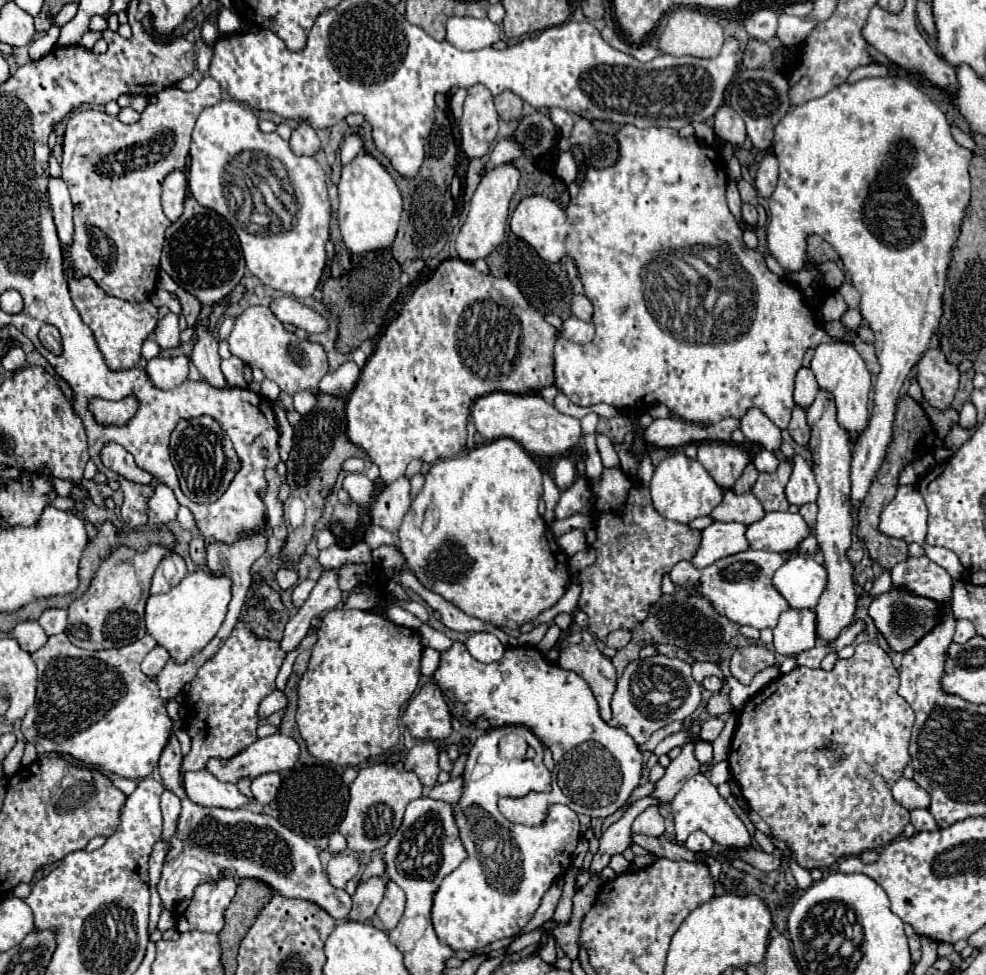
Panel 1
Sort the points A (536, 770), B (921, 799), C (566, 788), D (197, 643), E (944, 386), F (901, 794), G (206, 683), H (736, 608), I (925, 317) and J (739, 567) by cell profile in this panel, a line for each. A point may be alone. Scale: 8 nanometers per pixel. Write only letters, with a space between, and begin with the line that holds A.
A
B F
C
D
E
G
H J
I

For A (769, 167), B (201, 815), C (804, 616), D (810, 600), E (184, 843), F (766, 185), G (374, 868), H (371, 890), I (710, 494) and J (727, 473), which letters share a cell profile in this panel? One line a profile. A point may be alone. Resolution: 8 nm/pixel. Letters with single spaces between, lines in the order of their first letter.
A F
B E
C
D
G
H
I
J

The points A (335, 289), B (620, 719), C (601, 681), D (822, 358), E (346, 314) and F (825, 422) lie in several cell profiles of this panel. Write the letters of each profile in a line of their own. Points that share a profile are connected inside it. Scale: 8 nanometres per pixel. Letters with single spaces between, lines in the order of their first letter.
A E
B
C
D
F

